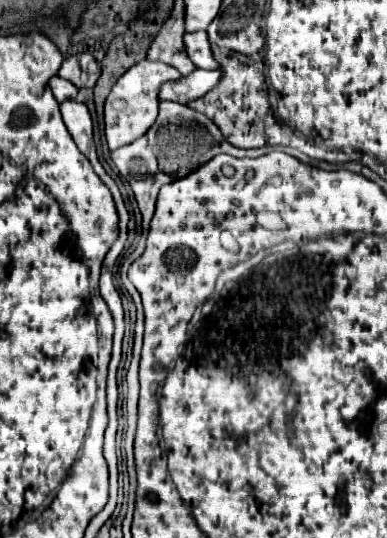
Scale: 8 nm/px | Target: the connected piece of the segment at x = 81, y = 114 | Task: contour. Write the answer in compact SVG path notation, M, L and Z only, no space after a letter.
M66 100L60 104L60 112L62 112L62 118L64 118L64 124L68 128L68 132L72 134L78 150L90 160L94 172L100 176L100 180L110 188L112 196L114 196L114 202L116 202L116 208L118 208L118 216L120 216L120 236L118 240L112 244L110 252L106 254L106 260L104 262L116 262L122 248L124 248L124 242L126 242L126 236L128 236L128 222L130 222L130 216L128 216L128 210L124 206L124 200L122 200L122 194L116 186L116 182L106 174L106 170L102 168L102 164L98 162L98 156L96 156L96 144L94 144L94 126L92 126L92 116L86 108L86 104L82 102L76 102L76 100Z

